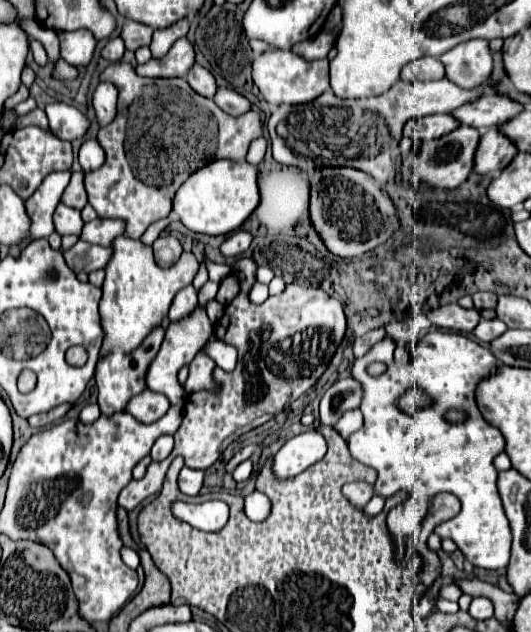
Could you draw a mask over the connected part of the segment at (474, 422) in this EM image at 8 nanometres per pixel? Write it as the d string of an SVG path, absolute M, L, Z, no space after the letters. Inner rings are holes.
M429 332L427 336L423 336L423 338L421 338L421 340L411 348L409 362L399 364L399 362L395 362L395 360L389 360L389 362L387 362L387 370L385 370L383 374L379 374L379 376L371 376L371 374L367 374L367 366L369 366L369 364L371 364L371 360L369 360L367 356L355 364L353 378L355 378L355 380L359 380L359 382L363 384L363 390L365 390L365 394L363 394L363 404L361 404L361 412L363 412L363 416L365 416L365 424L363 424L363 428L361 428L359 432L355 432L355 434L347 440L347 444L349 444L351 454L353 454L361 464L371 466L371 468L375 468L375 470L377 470L375 494L393 496L393 494L395 494L397 490L401 490L401 488L409 492L409 500L405 500L403 504L399 504L397 508L393 508L393 510L387 514L387 526L395 526L395 532L391 532L391 536L395 536L395 540L391 540L391 542L393 542L395 552L399 552L399 550L403 550L403 552L405 552L405 546L407 546L407 542L411 540L411 536L409 536L409 538L405 538L405 540L399 540L399 532L407 532L407 528L411 530L411 524L419 524L419 526L421 526L421 520L423 520L423 518L425 518L425 514L427 514L427 500L429 500L431 496L435 496L437 492L451 492L451 494L455 494L455 496L461 500L461 512L459 512L453 520L447 520L447 522L439 524L439 526L435 528L435 532L437 532L441 538L451 538L451 540L455 540L455 544L459 546L459 550L465 554L465 558L467 558L473 566L477 566L477 568L487 568L487 570L499 570L499 568L505 568L505 566L509 564L509 556L511 556L511 540L513 540L513 536L511 536L509 520L507 520L505 510L503 510L503 504L501 504L501 496L499 496L499 492L497 492L497 470L493 468L493 458L505 450L505 438L503 438L503 434L501 434L495 426L491 426L491 424L481 416L481 412L479 412L479 408L477 408L477 404L475 404L475 386L477 386L477 382L479 382L481 378L489 376L489 374L495 370L495 366L497 366L497 364L495 364L495 358L493 358L493 356L491 356L483 346L479 346L477 342L473 342L473 340L465 338L463 334ZM411 386L419 386L419 388L421 388L423 392L427 392L427 396L431 398L431 404L429 404L427 408L419 408L415 414L407 414L407 412L403 412L403 410L397 406L397 400L399 400L407 390L411 390ZM451 408L467 412L467 416L469 416L469 418L467 418L465 422L461 422L461 424L449 424L443 416L445 416L445 412L447 412L447 410L451 410Z

